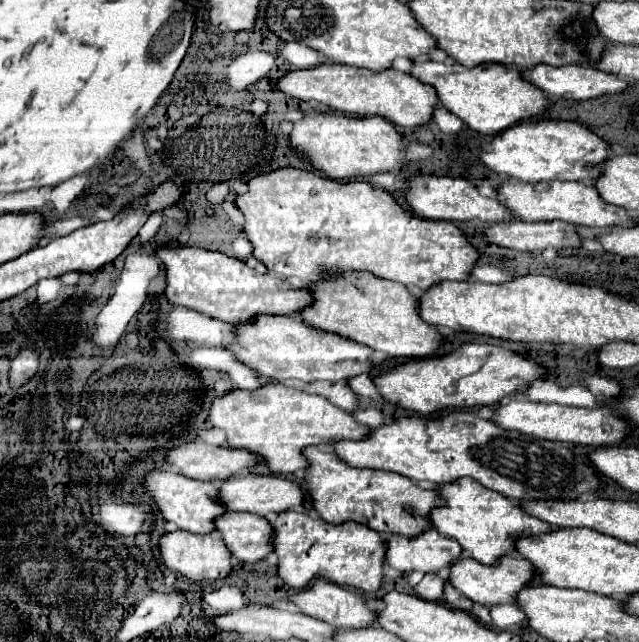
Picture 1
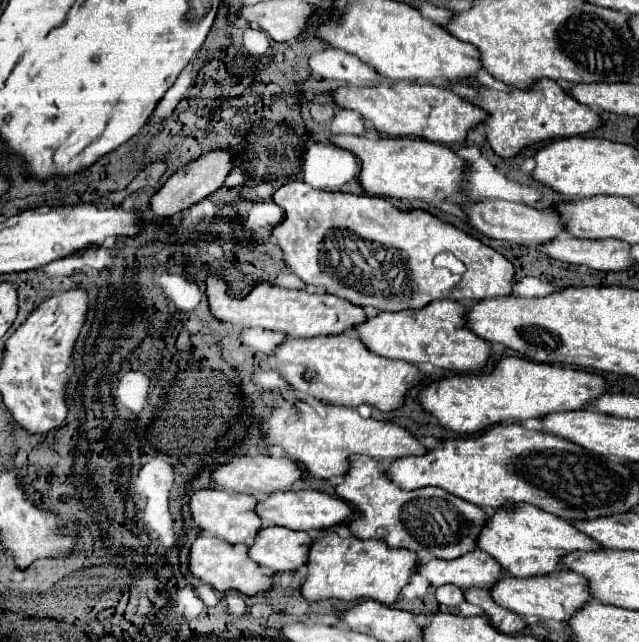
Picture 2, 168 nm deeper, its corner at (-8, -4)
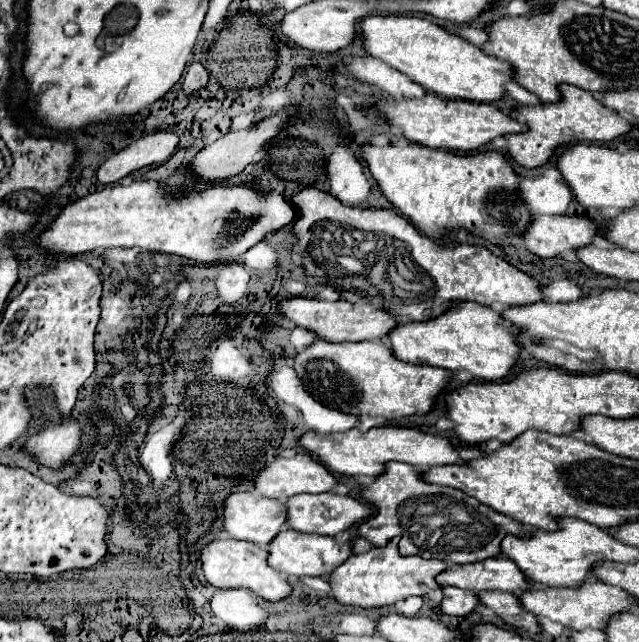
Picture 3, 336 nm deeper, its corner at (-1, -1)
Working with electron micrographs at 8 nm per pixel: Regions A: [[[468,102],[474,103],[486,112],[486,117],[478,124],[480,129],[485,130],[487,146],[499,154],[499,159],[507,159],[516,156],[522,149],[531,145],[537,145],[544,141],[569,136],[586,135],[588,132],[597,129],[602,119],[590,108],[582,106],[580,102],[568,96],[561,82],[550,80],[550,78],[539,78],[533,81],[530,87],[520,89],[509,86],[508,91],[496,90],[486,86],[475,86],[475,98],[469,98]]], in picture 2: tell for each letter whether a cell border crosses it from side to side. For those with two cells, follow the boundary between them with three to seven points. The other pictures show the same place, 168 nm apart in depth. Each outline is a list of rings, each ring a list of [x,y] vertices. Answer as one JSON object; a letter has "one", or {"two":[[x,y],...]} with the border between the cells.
{"A":"one"}

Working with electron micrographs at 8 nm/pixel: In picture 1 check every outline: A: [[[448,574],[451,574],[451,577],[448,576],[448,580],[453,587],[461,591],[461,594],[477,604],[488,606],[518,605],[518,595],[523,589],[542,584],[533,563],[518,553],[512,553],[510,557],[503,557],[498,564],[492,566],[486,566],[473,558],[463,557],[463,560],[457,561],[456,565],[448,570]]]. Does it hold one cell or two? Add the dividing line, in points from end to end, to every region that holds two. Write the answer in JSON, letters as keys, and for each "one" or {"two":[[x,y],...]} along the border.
{"A":"one"}

